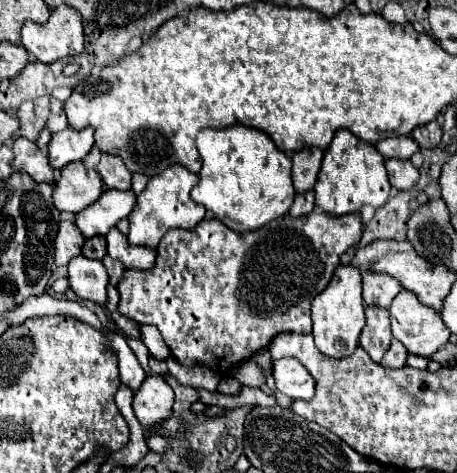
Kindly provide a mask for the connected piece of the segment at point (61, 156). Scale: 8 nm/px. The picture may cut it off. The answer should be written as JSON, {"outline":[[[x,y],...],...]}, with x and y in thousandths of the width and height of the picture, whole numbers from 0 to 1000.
{"outline":[[[144,271],[136,279],[114,283],[109,296],[109,351],[131,359],[136,351],[149,351],[153,342],[179,338],[206,309],[206,275],[184,271],[184,275],[158,275]]]}

